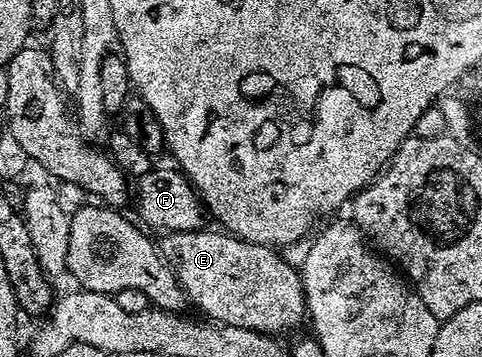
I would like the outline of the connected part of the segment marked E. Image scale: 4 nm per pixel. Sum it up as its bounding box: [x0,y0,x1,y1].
[158,230,308,334]

